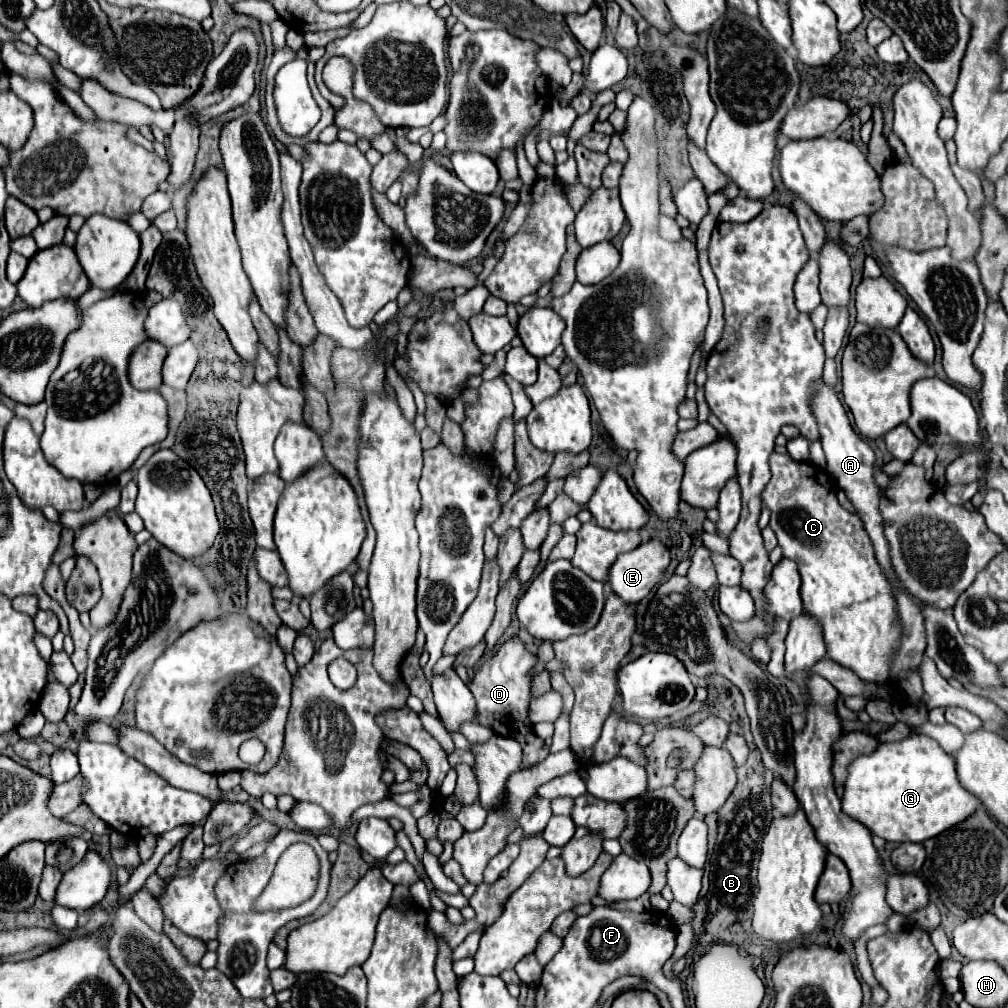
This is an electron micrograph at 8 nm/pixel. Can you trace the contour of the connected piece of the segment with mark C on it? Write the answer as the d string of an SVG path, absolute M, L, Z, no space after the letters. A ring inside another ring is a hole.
M773 452L770 455L769 465L773 476L767 488L763 490L763 506L771 510L769 526L777 534L779 546L783 548L783 556L799 564L803 608L811 616L817 616L817 620L823 624L827 658L835 660L837 664L843 664L859 678L863 678L863 682L873 682L879 686L885 686L885 684L895 686L907 680L909 674L901 674L897 680L891 678L891 658L901 646L899 610L897 610L893 590L875 558L873 544L863 528L861 518L839 506L835 496L837 488L833 486L835 482L831 478L827 478L825 482L825 470L813 466L811 462L797 462L791 456L785 456L779 452Z

